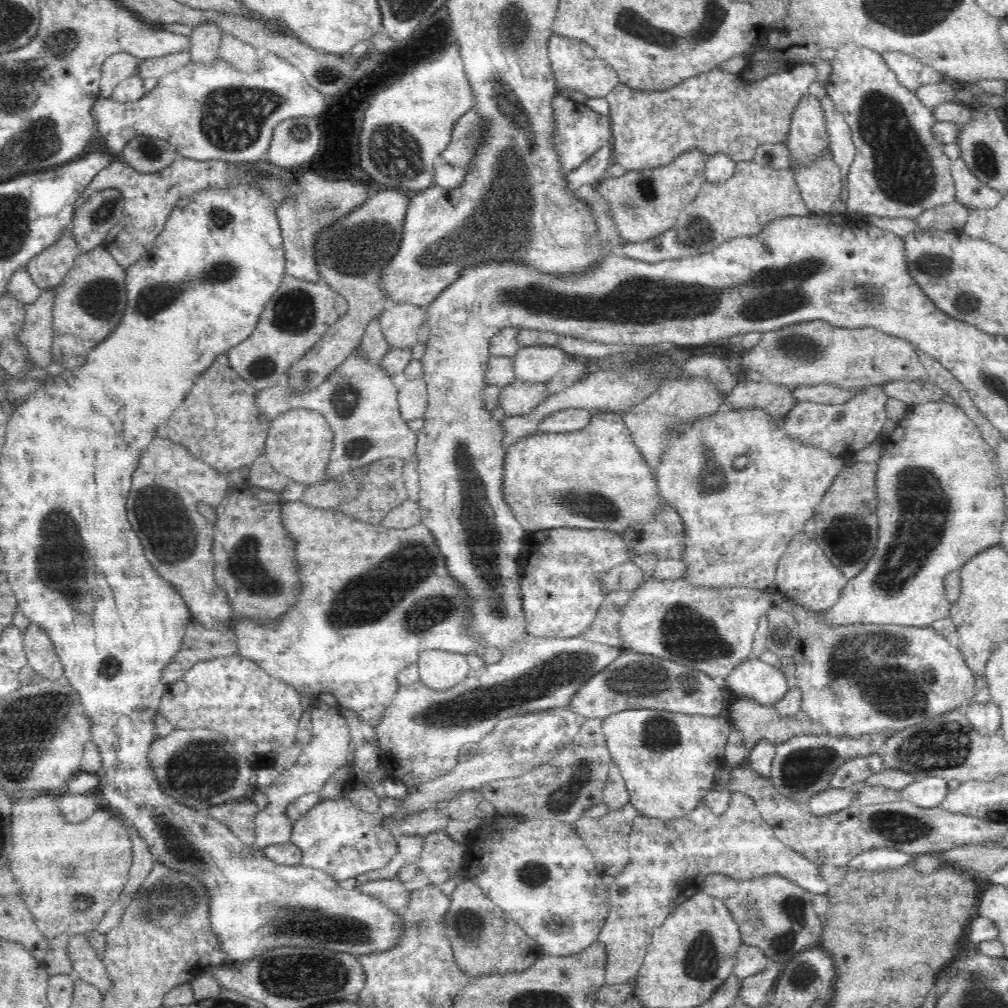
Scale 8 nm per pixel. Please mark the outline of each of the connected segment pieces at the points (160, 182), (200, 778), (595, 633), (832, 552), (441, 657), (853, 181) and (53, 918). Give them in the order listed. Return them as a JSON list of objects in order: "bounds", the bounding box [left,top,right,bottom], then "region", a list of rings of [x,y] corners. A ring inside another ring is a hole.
[{"bounds":[74,156,292,271],"region":[[[179,156],[172,164],[162,170],[143,173],[134,170],[124,161],[115,159],[96,174],[75,202],[74,208],[80,208],[89,196],[104,189],[113,188],[122,193],[125,200],[122,214],[124,226],[110,242],[105,242],[104,247],[108,249],[118,265],[124,271],[128,271],[140,258],[146,255],[148,248],[154,244],[158,234],[164,230],[166,220],[172,214],[172,208],[176,208],[176,204],[180,200],[188,198],[196,192],[204,192],[206,188],[215,188],[216,190],[236,188],[236,184],[250,182],[250,180],[257,184],[257,188],[261,192],[265,192],[267,197],[273,200],[276,208],[292,194],[290,186],[276,178],[271,178],[269,175],[266,176],[266,174],[258,173],[257,176],[252,176],[250,172],[240,168],[240,163],[229,163],[223,160],[199,161]]]},{"bounds":[149,729,256,814],"region":[[[173,729],[168,736],[157,737],[149,753],[149,764],[166,794],[205,814],[217,805],[250,798],[256,791],[252,762],[236,754],[228,738],[214,730]]]},{"bounds":[579,591,634,650],"region":[[[634,591],[632,592],[609,592],[598,608],[598,612],[590,626],[579,634],[584,640],[591,640],[608,646],[615,646],[624,650],[624,641],[620,639],[620,616],[624,612],[624,606],[630,602]]]},{"bounds":[813,462,878,580],"region":[[[852,462],[842,467],[822,502],[815,508],[816,529],[813,537],[825,555],[850,580],[869,563],[877,547],[878,523],[875,462]]]},{"bounds":[417,650,471,690],"region":[[[427,650],[417,660],[421,681],[432,690],[448,690],[460,684],[471,669],[465,654]]]},{"bounds":[826,44,956,219],"region":[[[844,44],[831,60],[831,66],[829,82],[826,84],[827,94],[849,124],[856,147],[854,160],[844,180],[848,188],[846,214],[915,219],[924,211],[954,202],[956,189],[951,173],[953,161],[944,154],[942,143],[932,134],[932,125],[937,120],[930,108],[953,101],[956,89],[942,81],[919,86],[915,91],[908,90],[899,83],[880,53],[856,44]]]},{"bounds":[8,796,133,940],"region":[[[38,796],[30,802],[16,800],[12,812],[14,850],[8,866],[38,930],[52,940],[59,934],[74,936],[103,927],[102,920],[110,906],[118,902],[132,864],[133,846],[126,826],[114,816],[110,818],[106,810],[94,812],[80,824],[68,824],[48,796]],[[76,898],[90,908],[72,908]]]}]

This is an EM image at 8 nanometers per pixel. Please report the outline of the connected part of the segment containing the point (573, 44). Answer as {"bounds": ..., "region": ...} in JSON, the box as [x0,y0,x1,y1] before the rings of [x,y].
{"bounds":[548,34,620,99],"region":[[[554,34],[548,44],[548,59],[557,84],[583,92],[588,99],[604,98],[620,83],[617,72],[605,60],[597,56],[585,57],[582,52],[582,42],[576,39],[568,40],[568,37],[562,38]]]}

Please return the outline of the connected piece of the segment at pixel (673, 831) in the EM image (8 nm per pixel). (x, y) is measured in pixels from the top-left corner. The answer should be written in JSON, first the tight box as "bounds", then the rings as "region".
{"bounds":[598,792,830,985],"region":[[[735,792],[729,808],[720,815],[709,811],[704,801],[696,806],[695,811],[674,820],[664,821],[638,815],[629,836],[628,864],[620,875],[615,876],[614,884],[608,886],[612,908],[598,934],[598,941],[604,943],[607,952],[605,982],[610,985],[635,982],[652,940],[653,930],[664,924],[664,918],[672,909],[702,890],[704,882],[714,874],[724,874],[738,881],[777,875],[800,885],[812,894],[826,894],[830,885],[820,875],[818,866],[778,839],[775,831],[762,818],[752,798],[742,792]]]}

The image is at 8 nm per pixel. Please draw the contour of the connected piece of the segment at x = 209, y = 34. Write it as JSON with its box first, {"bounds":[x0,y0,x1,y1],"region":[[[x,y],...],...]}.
{"bounds":[190,22,223,68],"region":[[[204,22],[193,27],[190,34],[191,63],[210,68],[218,60],[223,32],[215,22]]]}

